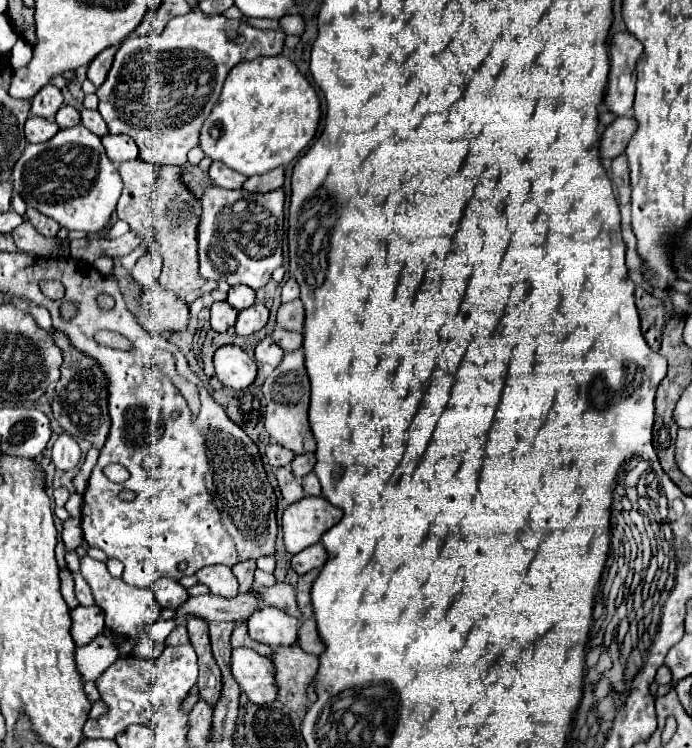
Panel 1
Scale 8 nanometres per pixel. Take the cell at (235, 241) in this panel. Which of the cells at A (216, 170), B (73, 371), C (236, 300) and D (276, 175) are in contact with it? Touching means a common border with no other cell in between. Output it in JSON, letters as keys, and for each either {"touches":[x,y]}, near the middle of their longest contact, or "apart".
{"A":{"touches":[226,187]},"B":"apart","C":{"touches":[245,285]},"D":{"touches":[260,192]}}

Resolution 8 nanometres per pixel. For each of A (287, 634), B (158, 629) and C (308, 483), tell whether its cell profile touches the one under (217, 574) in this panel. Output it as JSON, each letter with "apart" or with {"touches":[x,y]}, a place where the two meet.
{"A":"apart","B":"apart","C":"apart"}

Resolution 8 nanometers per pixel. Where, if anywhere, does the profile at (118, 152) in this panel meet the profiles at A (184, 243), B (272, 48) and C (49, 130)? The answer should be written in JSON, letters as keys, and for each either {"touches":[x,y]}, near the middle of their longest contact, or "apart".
{"A":{"touches":[128,160]},"B":{"touches":[131,137]},"C":"apart"}

